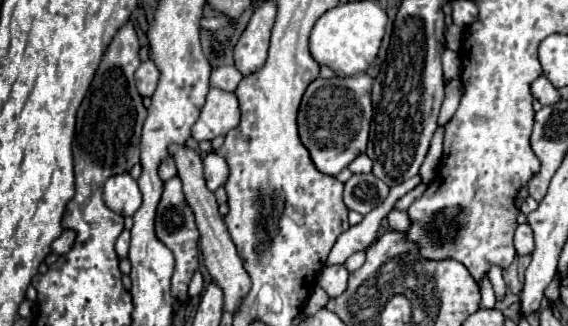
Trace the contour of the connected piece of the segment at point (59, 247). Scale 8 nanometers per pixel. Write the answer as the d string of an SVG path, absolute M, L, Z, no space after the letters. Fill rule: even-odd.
M64 230L64 232L52 242L52 252L56 252L56 254L66 254L66 252L72 248L74 240L76 240L76 232L74 232L74 230Z

